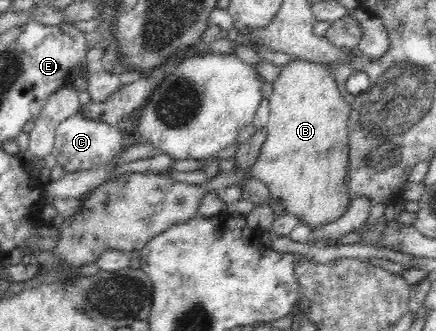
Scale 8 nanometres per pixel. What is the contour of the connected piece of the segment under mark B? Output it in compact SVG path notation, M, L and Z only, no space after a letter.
M291 57L280 66L280 73L272 84L269 96L269 119L265 129L267 139L249 174L261 180L270 191L272 200L280 200L286 214L297 216L299 223L311 229L335 222L347 211L350 204L346 193L348 182L348 121L351 106L339 91L338 83L329 65Z

